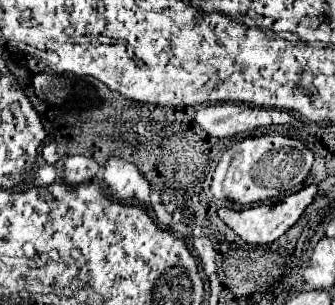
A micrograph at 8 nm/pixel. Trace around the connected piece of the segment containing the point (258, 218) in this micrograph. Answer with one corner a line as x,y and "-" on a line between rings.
311,184
311,186
305,186
301,188
299,192
295,194
289,194
285,196
281,202
277,204
261,204
261,206
253,206
253,208
245,208
245,210
227,210
227,208
221,208
219,210
219,216
221,220
235,232
239,234
247,244
271,244
273,240
277,240
279,236
283,236
299,218
301,214
305,212
305,208
313,202
317,194
317,186

